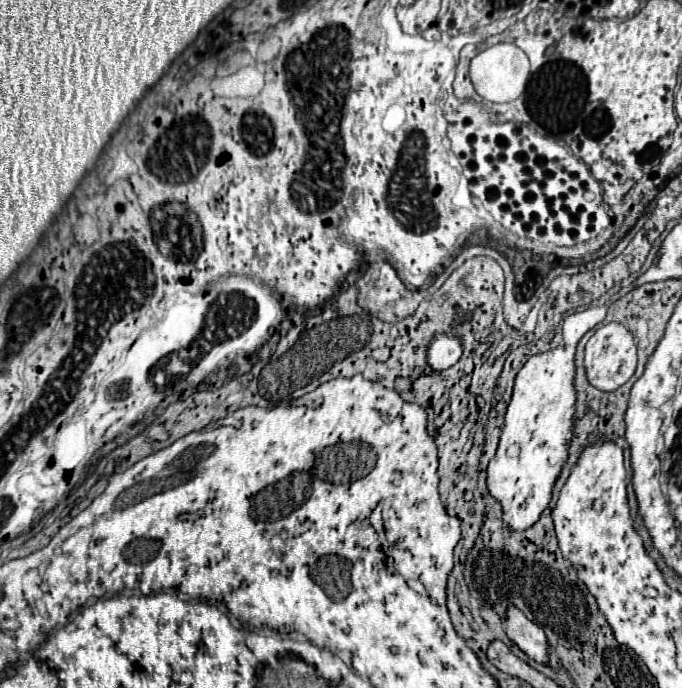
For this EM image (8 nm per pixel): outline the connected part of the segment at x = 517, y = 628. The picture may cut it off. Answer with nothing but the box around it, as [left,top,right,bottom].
[506,607,548,663]

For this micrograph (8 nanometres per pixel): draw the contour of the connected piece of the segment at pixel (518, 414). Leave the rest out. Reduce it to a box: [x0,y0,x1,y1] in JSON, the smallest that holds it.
[486,305,606,531]

